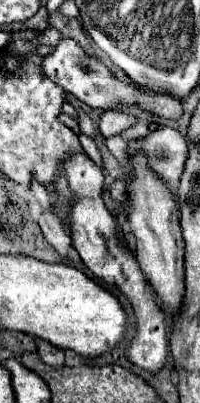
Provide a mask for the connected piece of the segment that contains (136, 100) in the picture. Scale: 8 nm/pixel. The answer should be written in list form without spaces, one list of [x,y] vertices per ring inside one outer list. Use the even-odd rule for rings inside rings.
[[[62,38],[56,44],[52,54],[42,56],[40,70],[46,78],[50,78],[54,84],[58,84],[64,92],[74,94],[78,100],[82,100],[84,104],[88,104],[92,108],[106,110],[106,108],[114,108],[116,104],[126,104],[126,106],[140,106],[140,108],[150,110],[162,118],[168,118],[168,120],[176,120],[182,116],[182,106],[180,106],[178,98],[172,98],[168,94],[144,94],[144,92],[120,82],[118,78],[114,78],[110,74],[110,70],[106,68],[106,64],[102,60],[88,56],[78,46],[78,42],[68,40],[68,38]]]

